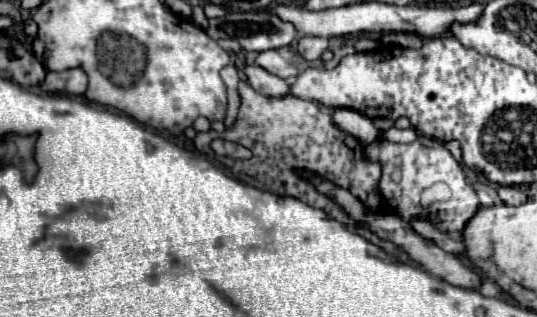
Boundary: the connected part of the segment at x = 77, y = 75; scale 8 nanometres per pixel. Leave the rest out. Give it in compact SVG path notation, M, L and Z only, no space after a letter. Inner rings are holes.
M66 69L60 73L48 71L42 83L46 93L64 93L64 95L84 95L88 87L88 77L82 69Z

